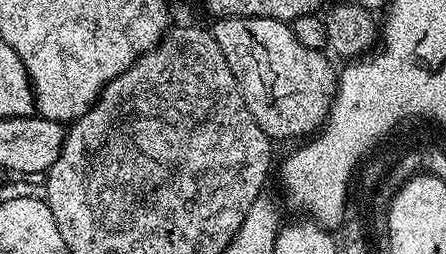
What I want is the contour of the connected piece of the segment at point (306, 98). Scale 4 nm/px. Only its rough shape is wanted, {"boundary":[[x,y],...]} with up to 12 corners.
{"boundary":[[216,19],[215,41],[272,141],[326,121],[337,68],[290,23]]}

